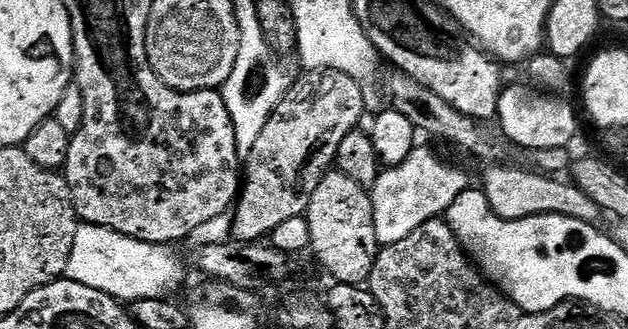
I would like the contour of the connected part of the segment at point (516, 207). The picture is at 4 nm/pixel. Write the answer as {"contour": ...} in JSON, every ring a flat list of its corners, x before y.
{"contour":[[494,163,489,166,486,173,486,185,484,192,488,203,494,209,496,215,500,215,506,221,515,221,525,217,539,217,545,213,564,215,572,219,580,219,589,225,601,226,604,220,602,208,584,191,580,191,577,185,566,179,559,179,554,175,543,175,541,172,529,173,526,169,506,169,505,164]]}

